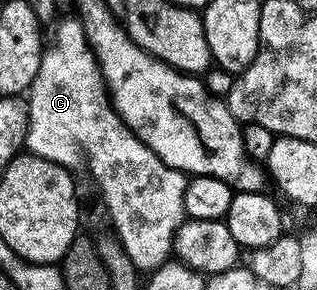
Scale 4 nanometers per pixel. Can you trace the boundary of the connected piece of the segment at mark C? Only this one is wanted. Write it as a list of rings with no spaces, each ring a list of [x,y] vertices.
[[[71,19],[71,21],[60,20],[54,26],[55,39],[51,45],[48,44],[43,50],[43,58],[41,59],[41,67],[37,67],[37,79],[33,79],[29,96],[26,98],[27,110],[29,111],[29,119],[27,120],[27,144],[25,146],[26,152],[36,153],[38,157],[44,157],[50,161],[55,161],[57,164],[64,167],[70,166],[70,161],[75,161],[79,157],[79,145],[87,152],[91,161],[91,169],[95,175],[96,181],[99,183],[99,189],[103,192],[103,201],[107,204],[107,213],[111,216],[111,221],[115,224],[113,230],[114,236],[118,238],[123,250],[128,253],[129,259],[139,271],[154,271],[159,266],[164,265],[165,262],[172,256],[173,246],[175,244],[175,233],[179,230],[179,224],[185,220],[185,187],[187,186],[189,177],[188,174],[182,173],[180,169],[174,169],[165,164],[157,155],[153,155],[153,151],[149,151],[149,147],[145,147],[145,143],[141,143],[141,139],[137,139],[132,133],[130,127],[120,119],[119,114],[115,112],[115,107],[111,103],[110,96],[106,85],[103,83],[103,73],[99,70],[97,59],[93,55],[93,51],[87,42],[87,36],[83,30],[83,25],[78,19]]]

